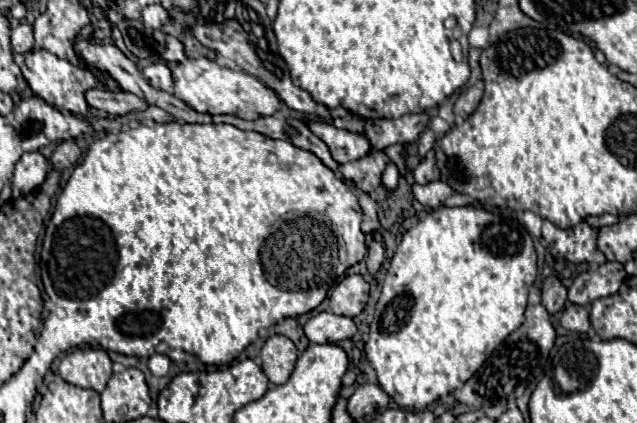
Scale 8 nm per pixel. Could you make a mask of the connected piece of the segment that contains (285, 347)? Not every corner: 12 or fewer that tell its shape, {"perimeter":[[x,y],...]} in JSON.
{"perimeter":[[270,336],[260,350],[262,370],[276,386],[290,378],[298,348]]}

